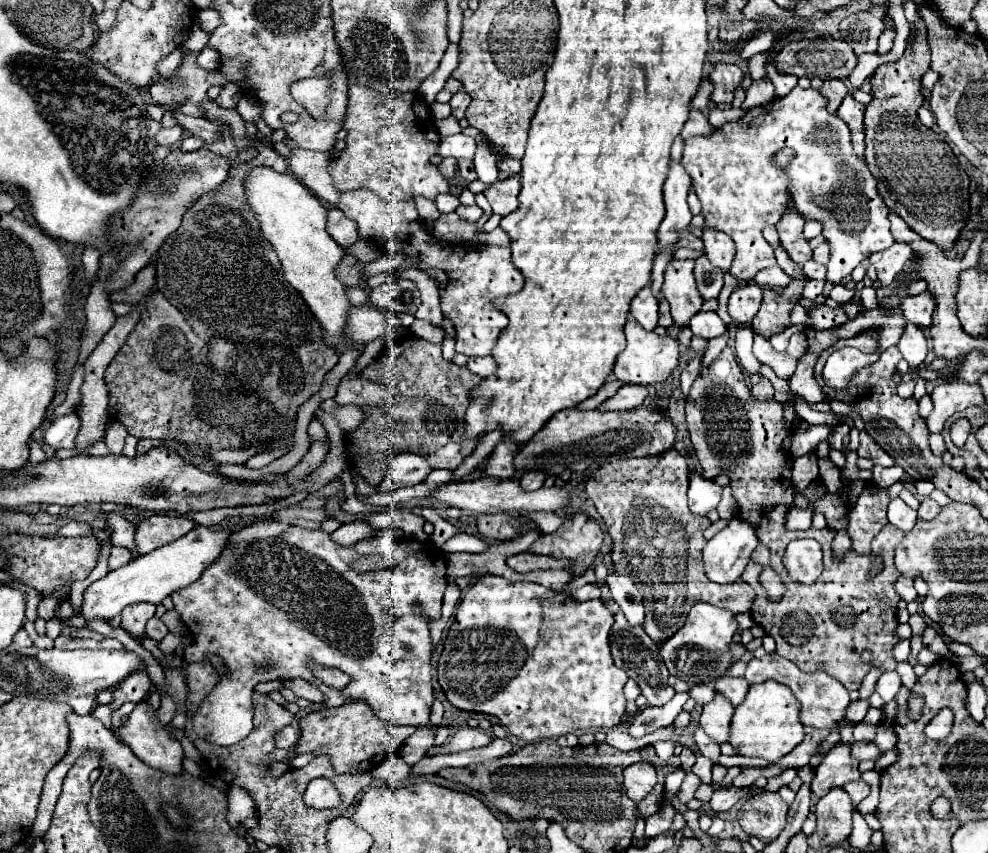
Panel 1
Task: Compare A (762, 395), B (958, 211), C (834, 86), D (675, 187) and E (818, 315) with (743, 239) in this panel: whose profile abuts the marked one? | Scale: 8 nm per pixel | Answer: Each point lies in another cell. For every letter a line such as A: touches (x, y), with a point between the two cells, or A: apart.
A: apart
B: touches (877, 183)
C: touches (826, 103)
D: touches (687, 172)
E: apart

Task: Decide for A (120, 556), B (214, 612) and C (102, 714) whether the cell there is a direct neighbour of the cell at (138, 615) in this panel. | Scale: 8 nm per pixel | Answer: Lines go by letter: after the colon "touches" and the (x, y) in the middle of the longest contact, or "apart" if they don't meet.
A: apart
B: apart
C: apart

